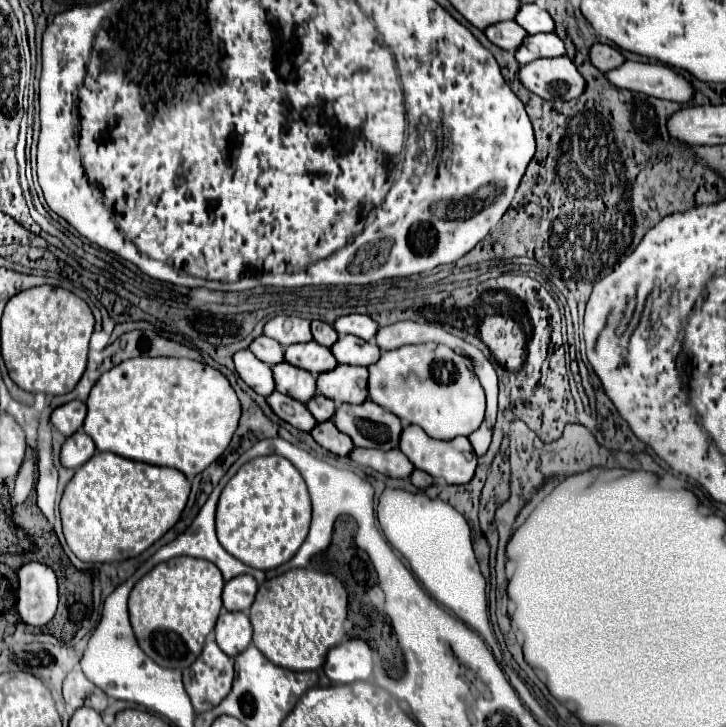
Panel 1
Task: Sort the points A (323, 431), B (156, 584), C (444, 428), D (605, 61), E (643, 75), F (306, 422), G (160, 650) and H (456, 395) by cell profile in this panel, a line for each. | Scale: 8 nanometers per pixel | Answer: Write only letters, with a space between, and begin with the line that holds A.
A
B G
C H
D
E
F

